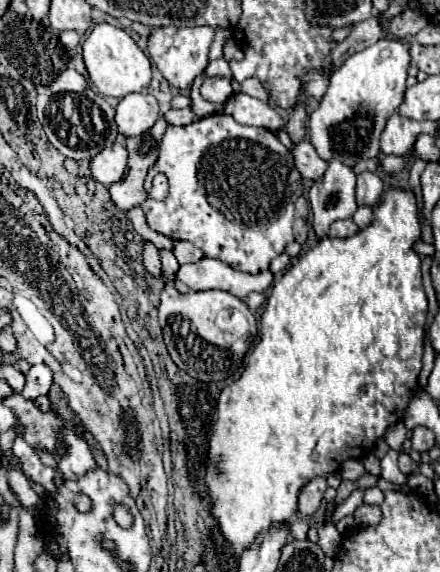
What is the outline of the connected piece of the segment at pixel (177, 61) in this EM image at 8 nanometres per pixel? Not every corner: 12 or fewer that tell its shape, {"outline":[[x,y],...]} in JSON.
{"outline":[[154,27],[148,53],[176,89],[208,65],[214,27]]}

